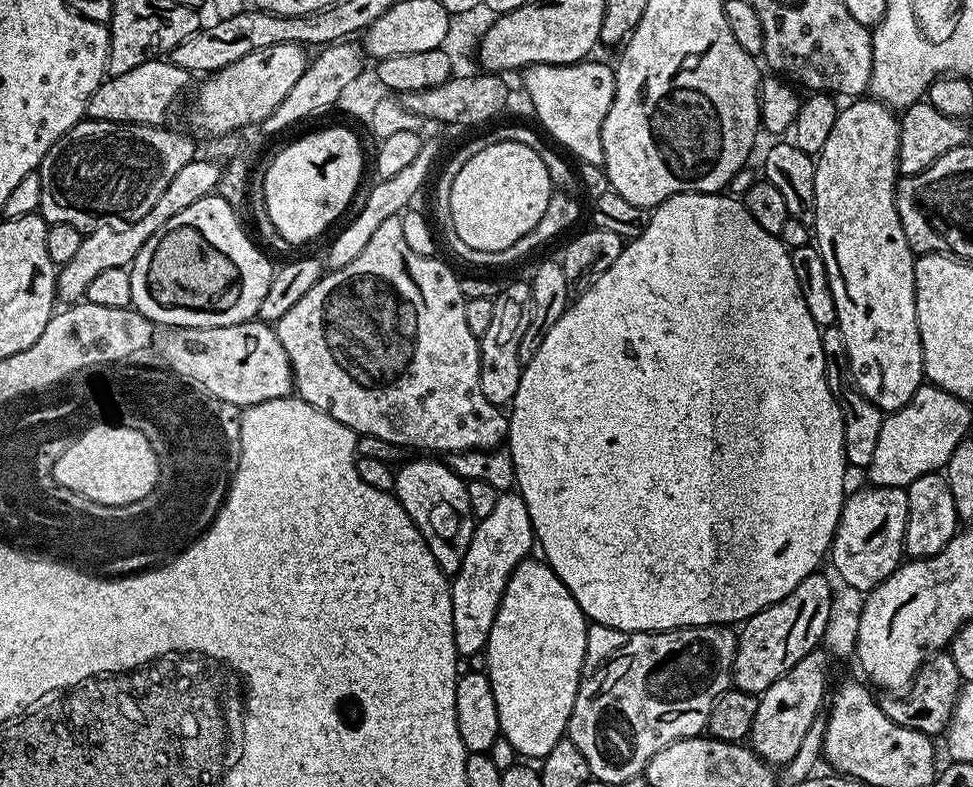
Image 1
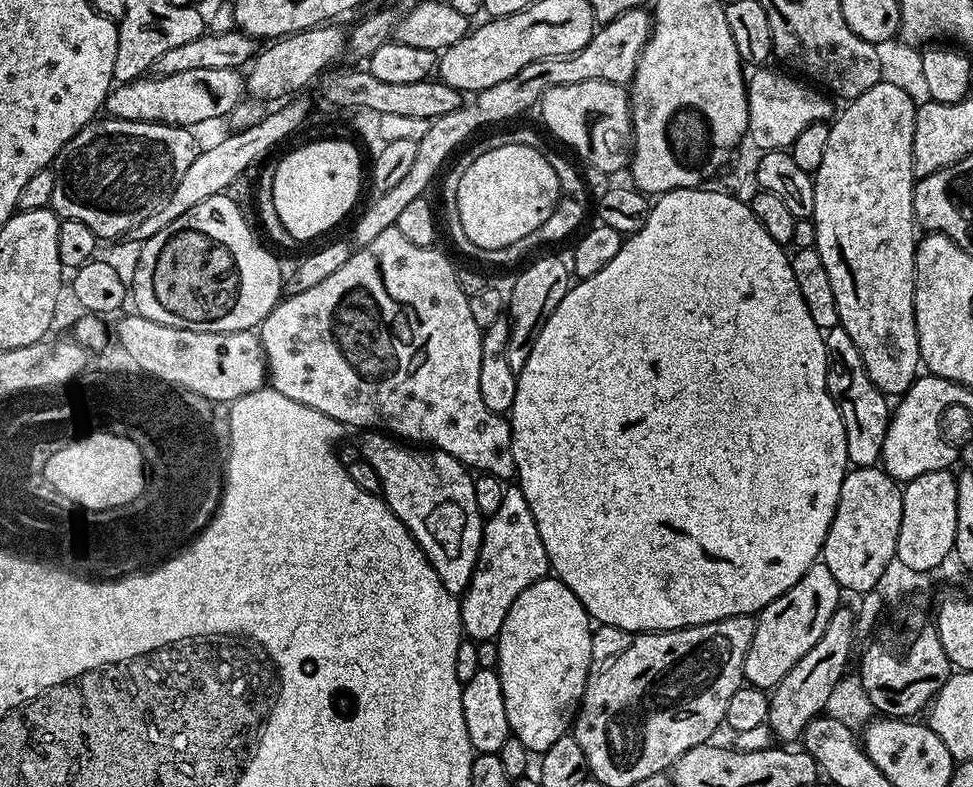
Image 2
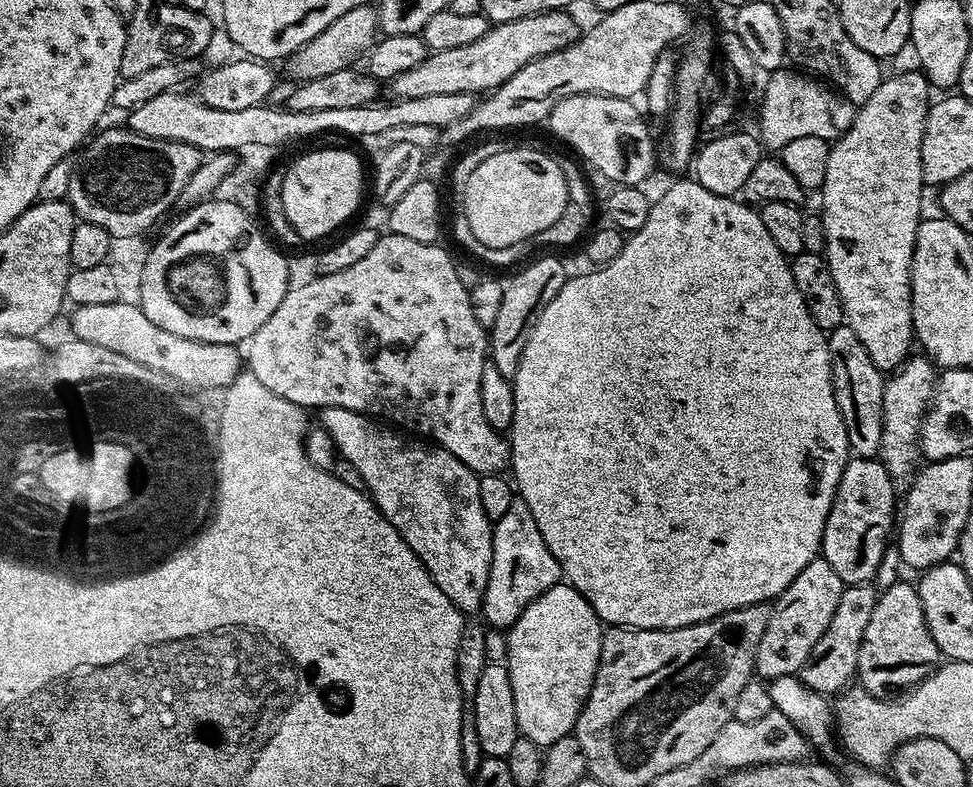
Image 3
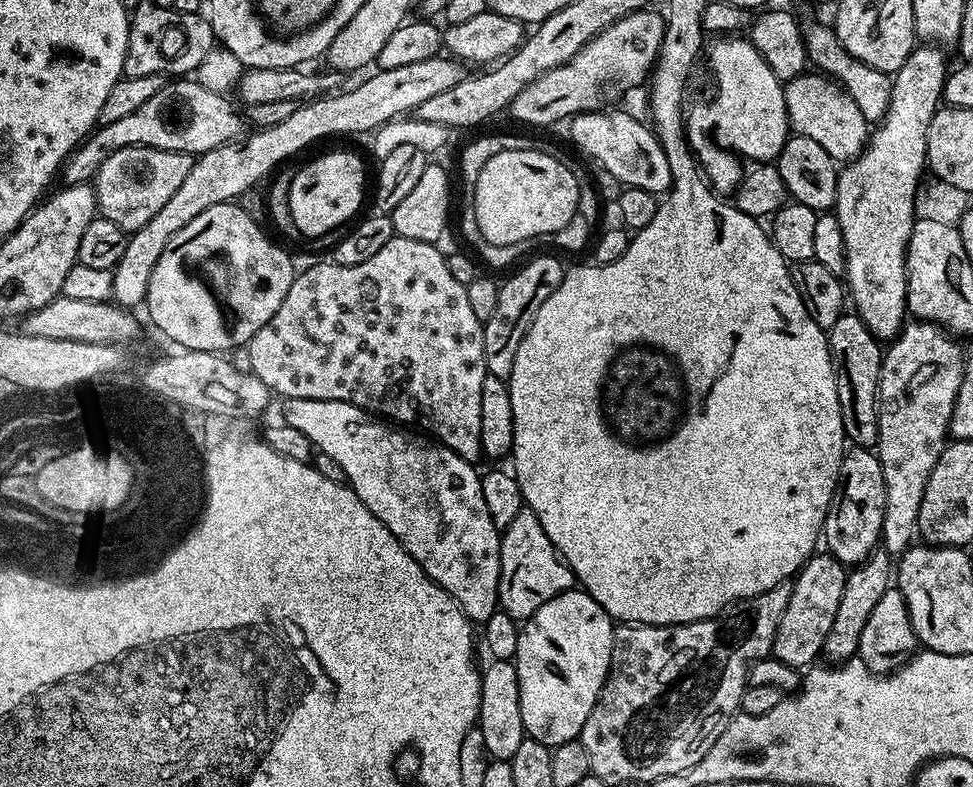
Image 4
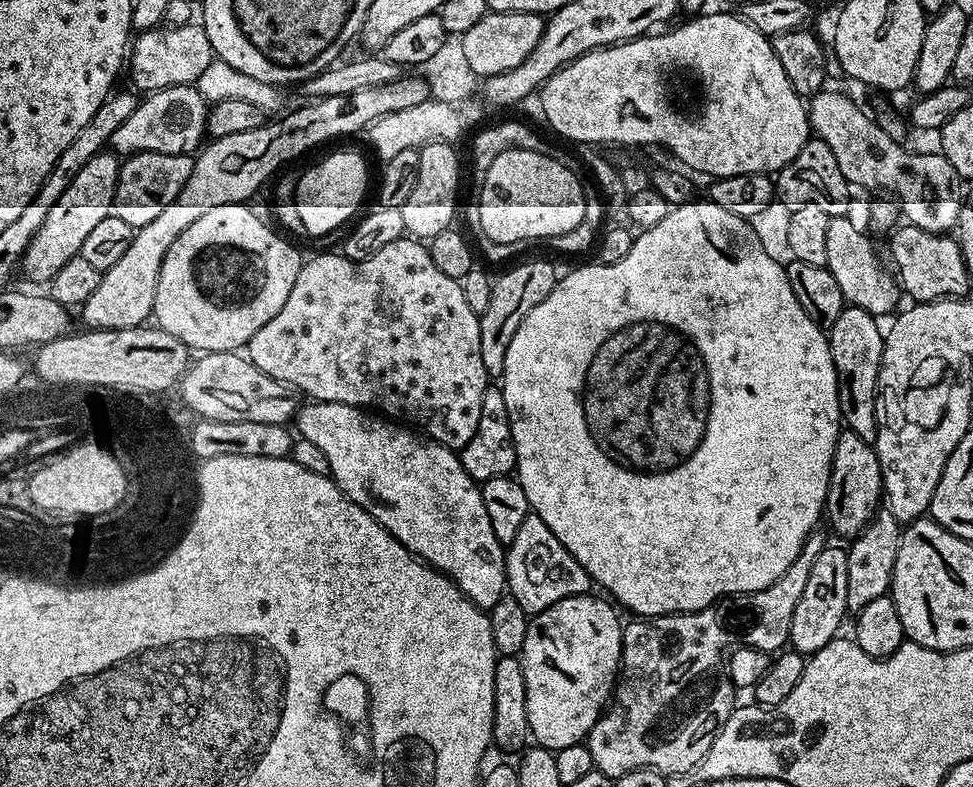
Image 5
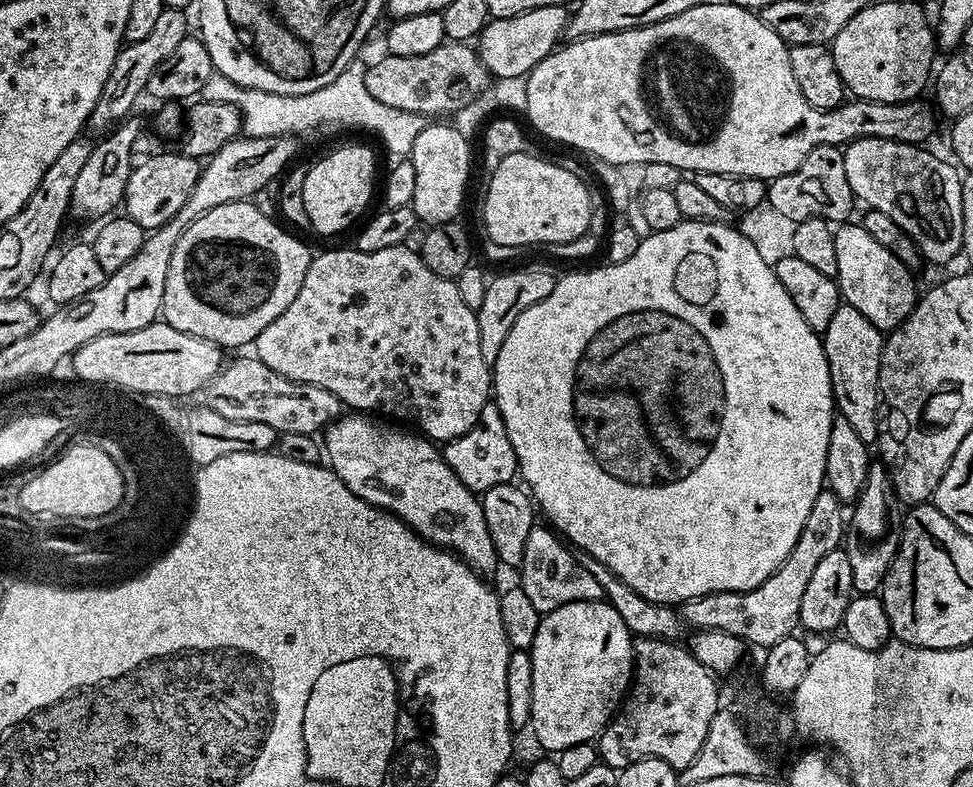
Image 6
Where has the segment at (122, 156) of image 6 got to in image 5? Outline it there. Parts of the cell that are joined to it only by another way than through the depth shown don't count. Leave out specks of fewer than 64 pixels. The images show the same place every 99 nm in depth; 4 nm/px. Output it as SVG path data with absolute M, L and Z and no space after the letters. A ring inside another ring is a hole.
M111 150L100 152L70 182L66 194L50 206L50 214L46 214L46 222L34 234L30 246L24 251L22 261L22 272L25 272L32 280L44 280L50 282L70 258L79 256L82 250L82 242L86 242L90 230L94 230L94 225L102 222L102 218L113 215L116 202L116 183L120 173L121 161L117 153Z

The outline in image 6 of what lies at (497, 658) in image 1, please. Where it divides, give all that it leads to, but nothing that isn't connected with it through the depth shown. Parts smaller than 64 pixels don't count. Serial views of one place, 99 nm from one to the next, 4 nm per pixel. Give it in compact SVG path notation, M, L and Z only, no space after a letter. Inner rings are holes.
M603 599L579 600L558 610L547 613L541 619L530 649L534 666L534 698L532 699L532 722L530 732L545 748L545 753L559 754L566 746L578 746L595 741L606 725L612 721L624 703L632 683L634 637L626 622L618 618L614 610Z

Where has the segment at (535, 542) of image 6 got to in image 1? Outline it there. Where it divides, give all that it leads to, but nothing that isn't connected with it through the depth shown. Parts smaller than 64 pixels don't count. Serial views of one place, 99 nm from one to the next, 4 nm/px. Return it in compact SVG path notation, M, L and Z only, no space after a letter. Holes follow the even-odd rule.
M509 490L500 493L498 503L494 505L492 513L488 515L487 518L475 521L475 528L472 537L470 538L470 544L466 548L465 557L461 560L461 568L455 572L455 575L453 575L450 580L452 585L452 609L454 610L454 646L456 647L457 657L465 658L472 654L478 654L479 652L483 652L484 647L488 645L490 626L494 626L494 618L500 609L502 594L506 590L506 582L510 582L510 574L514 574L514 570L522 563L522 561L529 559L529 557L533 555L532 548L534 552L534 533L532 530L532 523L530 522L530 510L526 510L526 502L521 498L519 491Z

